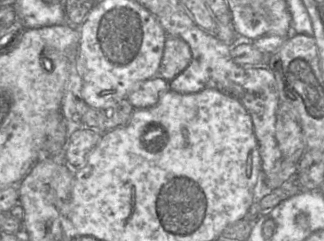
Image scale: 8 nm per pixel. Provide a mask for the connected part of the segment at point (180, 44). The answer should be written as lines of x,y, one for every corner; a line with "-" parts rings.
167,36
159,76
170,82
186,69
191,57
191,49
187,42
178,37

